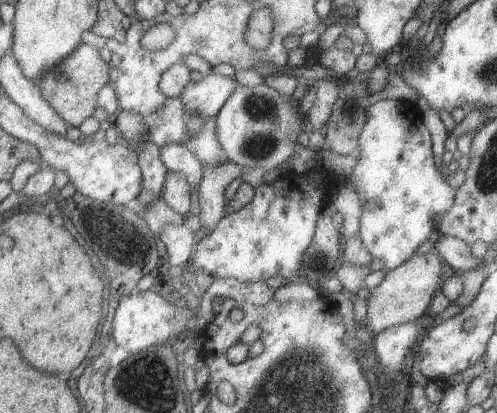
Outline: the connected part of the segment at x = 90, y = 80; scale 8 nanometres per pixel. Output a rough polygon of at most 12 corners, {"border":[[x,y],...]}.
{"border":[[81,43],[38,82],[69,125],[95,110],[109,63]]}

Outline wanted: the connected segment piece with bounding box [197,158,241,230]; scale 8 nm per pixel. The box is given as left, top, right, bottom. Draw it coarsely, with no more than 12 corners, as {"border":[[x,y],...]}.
{"border":[[229,159],[202,165],[198,182],[200,228],[213,230],[223,217],[223,190],[240,177]]}

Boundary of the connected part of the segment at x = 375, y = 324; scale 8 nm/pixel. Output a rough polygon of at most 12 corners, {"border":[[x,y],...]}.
{"border":[[435,252],[414,254],[370,290],[373,334],[418,319],[441,284]]}

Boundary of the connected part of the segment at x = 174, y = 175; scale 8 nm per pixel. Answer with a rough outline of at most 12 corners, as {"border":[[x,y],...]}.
{"border":[[179,171],[164,175],[160,197],[185,218],[189,183]]}

